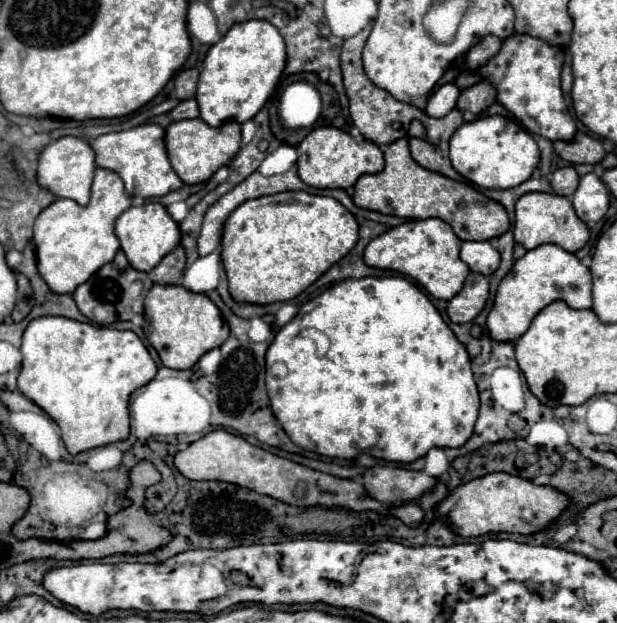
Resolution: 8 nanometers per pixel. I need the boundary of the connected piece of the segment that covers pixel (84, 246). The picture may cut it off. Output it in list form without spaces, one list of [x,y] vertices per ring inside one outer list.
[[[97,169],[87,207],[81,207],[71,199],[55,199],[47,209],[41,211],[35,221],[33,243],[39,275],[53,293],[73,293],[97,269],[101,269],[101,265],[113,261],[119,251],[113,225],[115,219],[129,207],[131,197],[127,197],[121,177],[117,177],[117,173],[109,173],[109,169]]]

